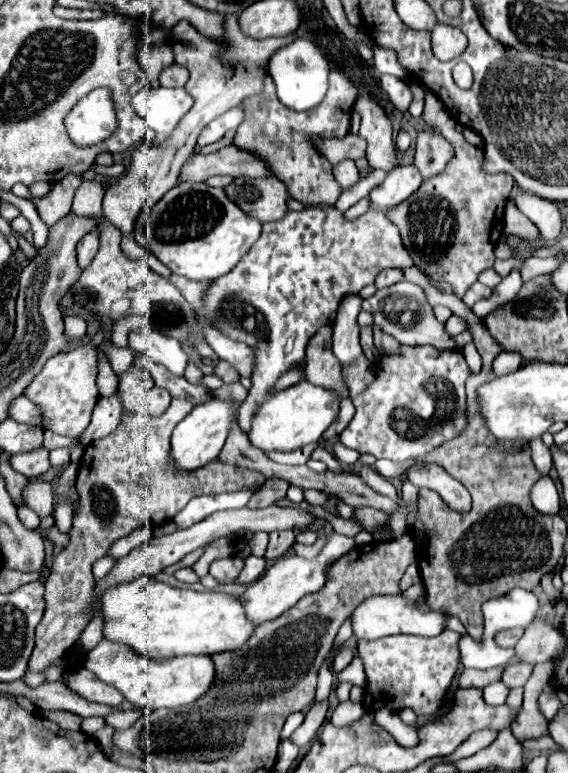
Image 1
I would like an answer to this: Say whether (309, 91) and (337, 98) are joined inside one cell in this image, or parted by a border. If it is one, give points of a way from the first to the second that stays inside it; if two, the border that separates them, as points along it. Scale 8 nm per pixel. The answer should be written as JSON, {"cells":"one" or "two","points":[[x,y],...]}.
{"cells":"two","points":[[276,91],[277,98],[289,110],[297,112],[312,110],[314,107],[319,106],[327,95],[332,67]]}

